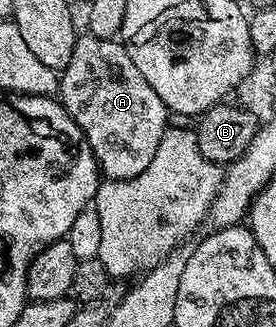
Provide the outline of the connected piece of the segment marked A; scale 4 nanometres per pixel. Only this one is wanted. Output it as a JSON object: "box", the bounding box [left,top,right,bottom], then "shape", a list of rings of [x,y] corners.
{"box":[57,32,169,182],"shape":[[[88,32],[80,33],[73,44],[73,56],[61,71],[57,97],[69,116],[73,116],[77,128],[81,128],[89,148],[93,148],[99,173],[104,179],[113,182],[129,180],[137,176],[137,172],[145,172],[145,168],[149,168],[149,160],[153,160],[153,155],[157,153],[157,144],[161,144],[161,136],[167,131],[169,111],[161,96],[153,92],[153,84],[149,84],[149,80],[141,76],[137,64],[133,64],[122,41],[98,38]]]}

